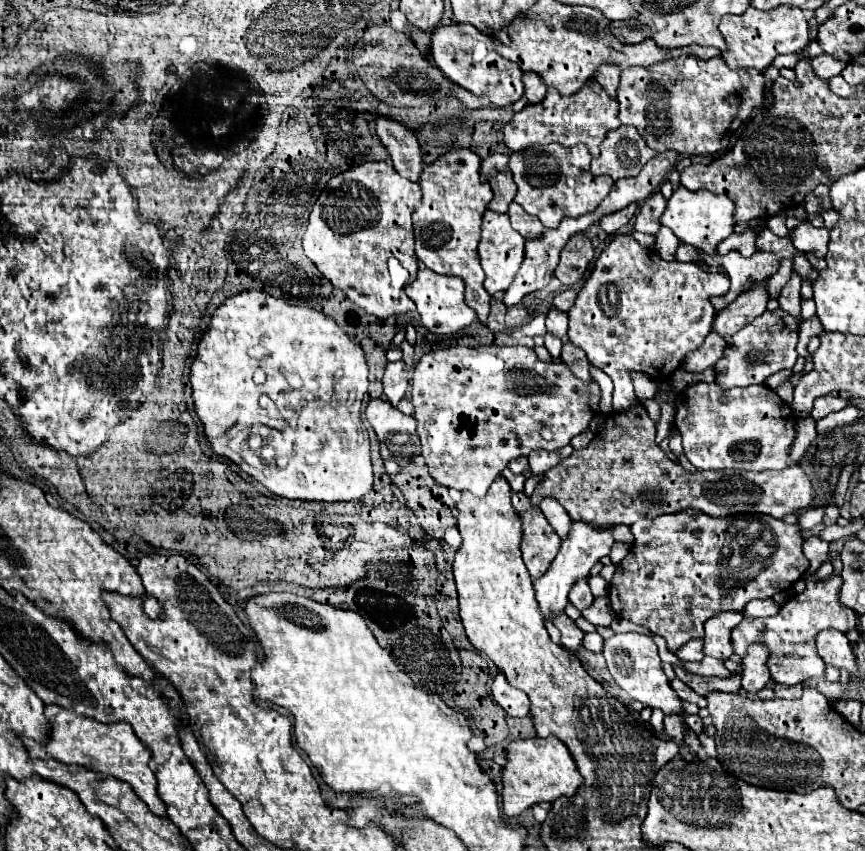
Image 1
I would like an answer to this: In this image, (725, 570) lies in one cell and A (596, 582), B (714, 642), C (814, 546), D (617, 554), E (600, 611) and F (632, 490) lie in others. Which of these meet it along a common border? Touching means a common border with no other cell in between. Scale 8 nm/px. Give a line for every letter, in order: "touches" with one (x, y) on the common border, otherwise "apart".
A: touches (609, 589)
B: touches (714, 616)
C: touches (805, 556)
D: touches (625, 556)
E: touches (611, 606)
F: touches (682, 510)

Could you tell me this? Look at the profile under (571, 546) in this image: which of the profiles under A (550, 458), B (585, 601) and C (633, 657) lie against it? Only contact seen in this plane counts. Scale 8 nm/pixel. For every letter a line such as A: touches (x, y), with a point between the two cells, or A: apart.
A: apart
B: touches (572, 586)
C: apart

